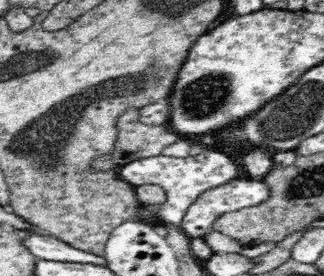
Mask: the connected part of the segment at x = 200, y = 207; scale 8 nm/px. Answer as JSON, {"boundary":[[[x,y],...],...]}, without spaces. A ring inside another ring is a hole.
{"boundary":[[[250,177],[247,179],[233,179],[229,180],[227,184],[221,184],[221,186],[213,186],[205,190],[199,198],[195,198],[189,206],[189,210],[185,210],[185,216],[183,220],[179,222],[179,226],[183,228],[183,231],[190,237],[203,237],[207,233],[211,232],[213,223],[226,212],[233,212],[240,208],[247,208],[249,206],[257,206],[265,200],[269,200],[269,185],[264,181],[253,180]]]}

